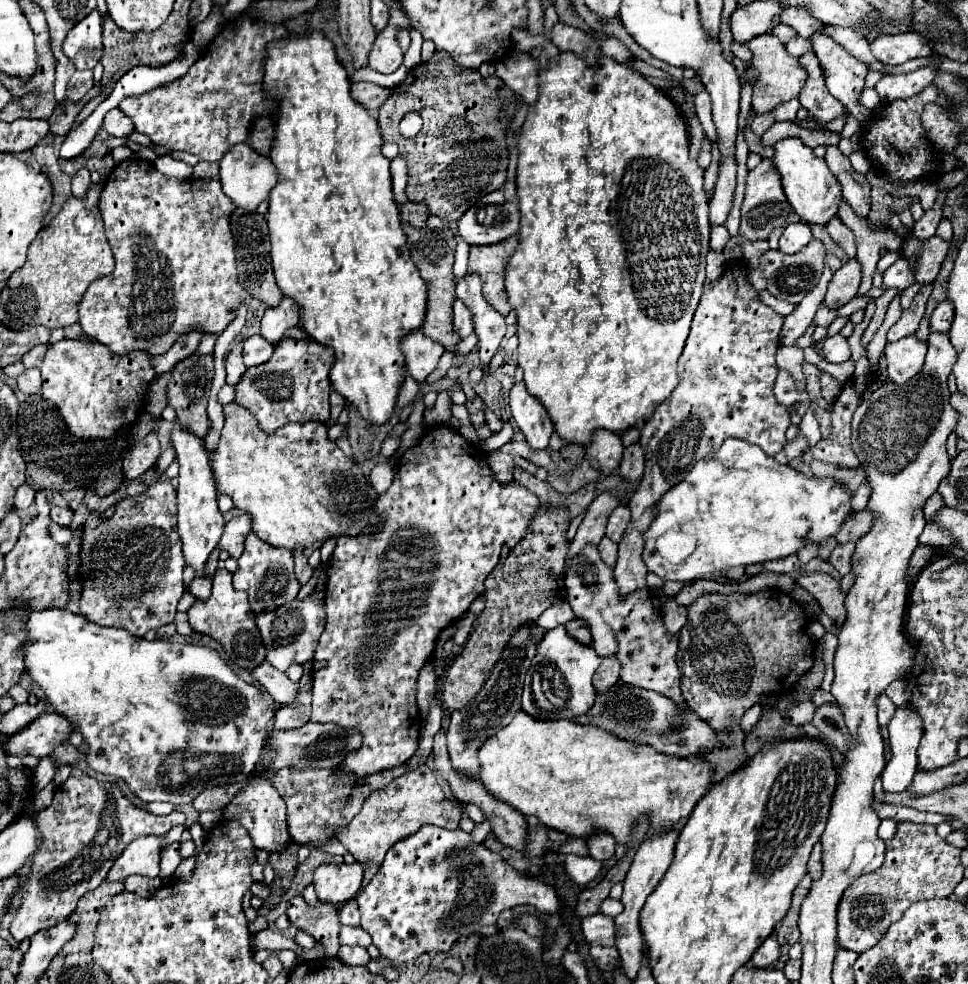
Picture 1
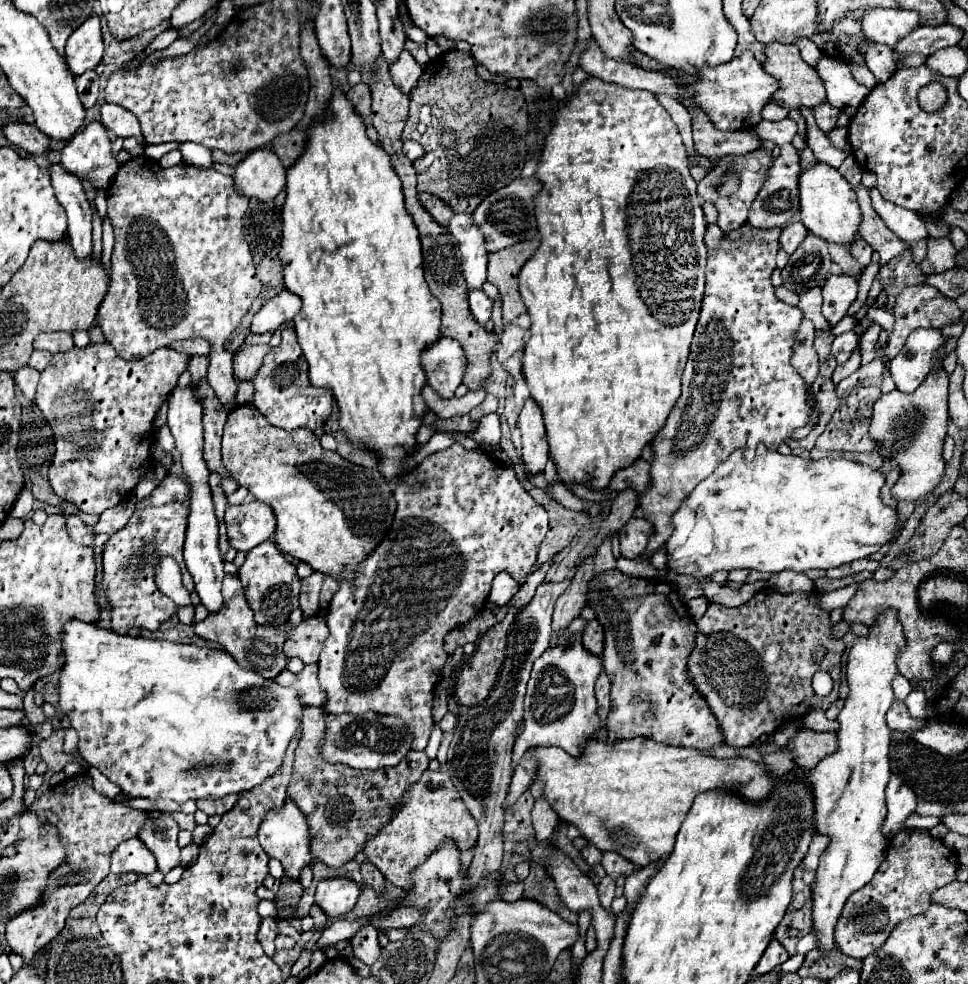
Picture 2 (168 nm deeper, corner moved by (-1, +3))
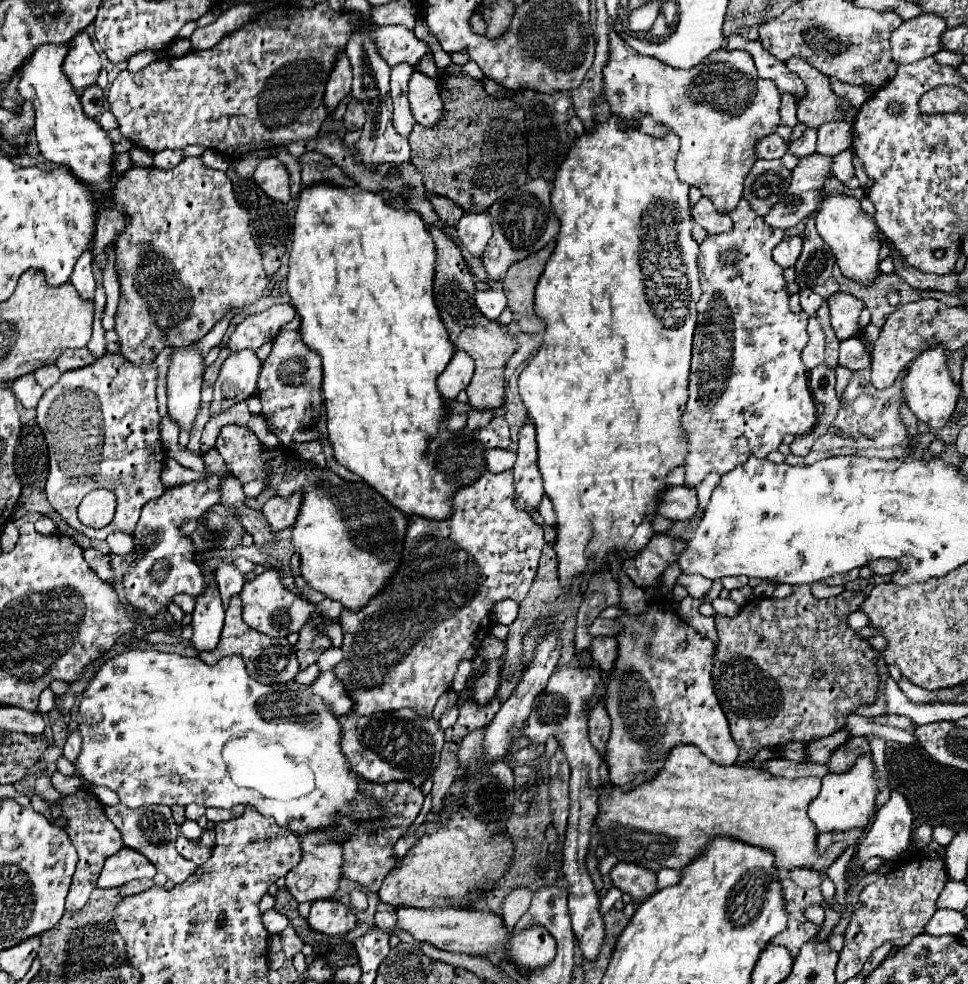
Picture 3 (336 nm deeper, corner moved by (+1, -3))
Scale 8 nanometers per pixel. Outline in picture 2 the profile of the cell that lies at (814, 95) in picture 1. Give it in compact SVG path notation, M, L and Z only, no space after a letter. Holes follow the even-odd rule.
M830 103L816 105L816 109L812 109L812 113L814 113L814 119L816 119L816 125L824 133L830 133L836 127L836 121L838 121L838 115L840 115L840 111L836 107L832 107Z

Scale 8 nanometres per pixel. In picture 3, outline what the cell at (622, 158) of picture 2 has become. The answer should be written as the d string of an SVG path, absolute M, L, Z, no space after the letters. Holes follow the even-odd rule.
M610 115L604 123L596 121L594 127L570 145L566 159L560 163L558 171L552 179L550 191L550 207L554 217L560 223L560 231L556 237L554 253L550 255L536 287L534 295L534 311L546 323L544 345L538 349L534 359L526 365L518 379L520 397L528 409L532 423L536 425L538 435L538 467L544 479L544 493L552 499L556 511L556 527L558 539L554 549L558 551L558 575L562 585L570 585L574 575L584 573L588 565L588 557L596 557L596 569L608 563L610 551L628 551L630 555L638 553L648 539L654 535L650 527L650 519L656 513L658 499L656 495L666 487L664 477L668 471L684 463L686 455L686 435L680 427L680 415L684 413L688 401L688 373L690 373L690 349L692 335L696 327L696 303L702 295L700 279L698 279L698 243L692 239L692 207L688 197L688 185L676 177L674 161L678 153L678 137L672 131L666 131L664 137L652 137L640 131L638 119L626 121L618 115Z

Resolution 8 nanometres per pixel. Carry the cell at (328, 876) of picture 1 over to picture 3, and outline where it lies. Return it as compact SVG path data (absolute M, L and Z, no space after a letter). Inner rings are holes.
M318 899L312 903L308 923L312 929L326 935L342 935L356 925L356 915L352 915L350 907L332 899Z

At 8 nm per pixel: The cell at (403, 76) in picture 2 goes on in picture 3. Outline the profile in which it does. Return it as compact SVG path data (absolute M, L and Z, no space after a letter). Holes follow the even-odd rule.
M414 71L408 83L408 103L414 119L420 125L426 125L426 127L436 125L442 115L442 99L438 95L436 79L430 79Z

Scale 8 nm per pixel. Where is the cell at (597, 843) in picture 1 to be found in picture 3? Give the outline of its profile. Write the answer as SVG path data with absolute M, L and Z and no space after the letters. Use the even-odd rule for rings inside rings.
M634 863L614 865L610 871L610 879L614 887L624 893L630 893L634 901L642 901L656 891L656 873Z

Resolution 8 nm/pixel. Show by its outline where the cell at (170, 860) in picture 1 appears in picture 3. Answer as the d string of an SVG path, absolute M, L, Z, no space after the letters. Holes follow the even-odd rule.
M110 805L106 807L106 817L118 827L122 833L122 841L126 847L136 849L142 853L158 871L162 871L172 883L182 883L186 877L190 877L196 871L196 865L188 859L184 859L176 849L174 841L178 837L178 825L172 819L172 811L166 805L154 805L154 807L138 807L128 809L124 805Z

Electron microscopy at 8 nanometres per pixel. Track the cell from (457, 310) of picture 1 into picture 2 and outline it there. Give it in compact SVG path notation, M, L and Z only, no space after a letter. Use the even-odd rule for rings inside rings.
M472 289L468 295L468 301L470 301L470 311L472 311L474 319L484 325L490 319L492 299L482 289Z

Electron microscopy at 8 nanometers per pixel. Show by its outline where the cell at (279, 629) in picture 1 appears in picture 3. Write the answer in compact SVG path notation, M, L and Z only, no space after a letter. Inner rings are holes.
M328 647L328 649L322 651L322 655L318 657L318 663L316 663L316 665L318 665L322 671L332 671L334 665L336 665L340 659L342 659L342 651L336 649L336 647Z

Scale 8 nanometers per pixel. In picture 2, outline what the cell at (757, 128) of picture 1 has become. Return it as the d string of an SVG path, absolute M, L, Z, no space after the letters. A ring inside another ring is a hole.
M770 101L770 103L764 107L762 117L768 119L768 121L780 121L780 119L786 119L786 117L788 117L788 109L786 109L780 101Z

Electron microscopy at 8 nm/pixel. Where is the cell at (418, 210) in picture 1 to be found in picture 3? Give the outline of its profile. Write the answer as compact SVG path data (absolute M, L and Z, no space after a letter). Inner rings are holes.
M428 195L428 201L432 203L432 207L434 207L434 211L436 211L436 215L440 217L440 221L446 225L446 227L454 227L456 223L458 223L458 219L462 217L462 209L456 205L456 203L452 203L450 199L444 199L444 197L440 197L440 195Z

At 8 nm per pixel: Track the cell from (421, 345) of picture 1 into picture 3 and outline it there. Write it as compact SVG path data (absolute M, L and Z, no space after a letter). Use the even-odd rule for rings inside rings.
M454 351L446 369L438 375L438 391L444 399L456 399L456 395L466 389L474 373L474 359L466 351Z

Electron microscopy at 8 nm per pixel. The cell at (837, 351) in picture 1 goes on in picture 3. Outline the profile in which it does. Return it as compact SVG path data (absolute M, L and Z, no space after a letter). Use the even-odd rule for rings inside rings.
M850 337L840 341L840 365L850 369L850 371L858 371L870 365L870 355L866 353L866 345L862 343L862 339L858 337Z

